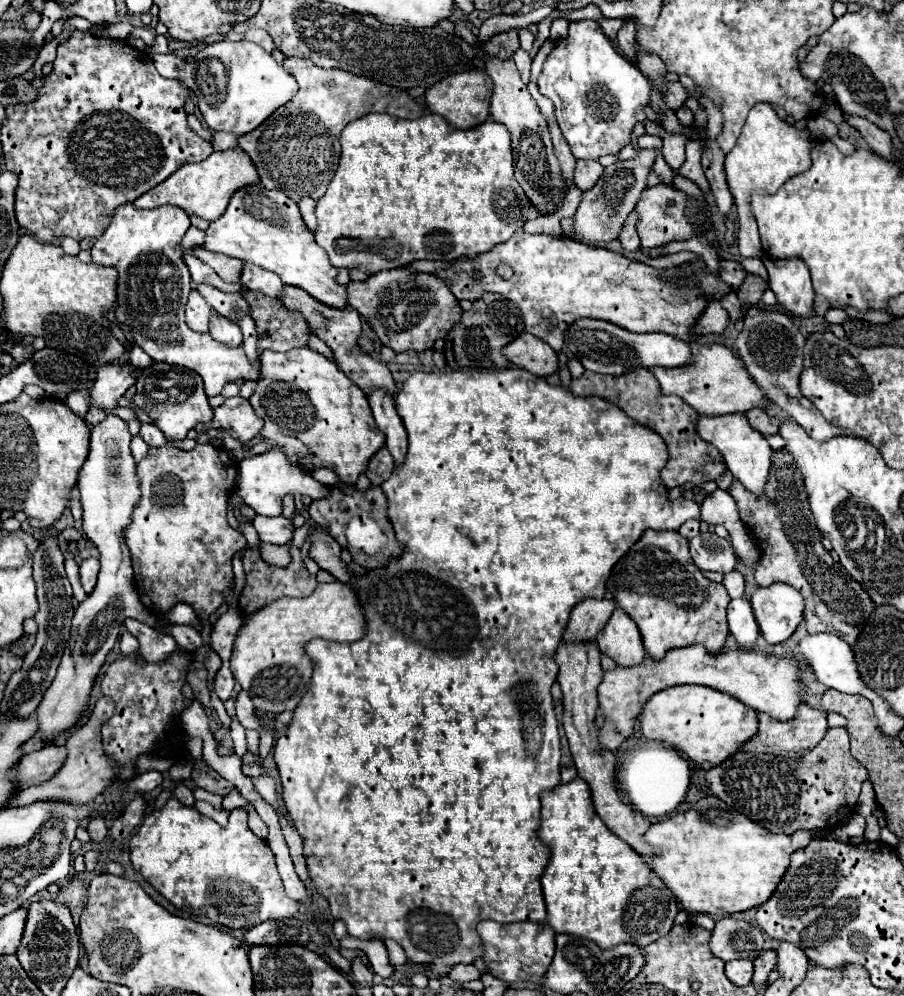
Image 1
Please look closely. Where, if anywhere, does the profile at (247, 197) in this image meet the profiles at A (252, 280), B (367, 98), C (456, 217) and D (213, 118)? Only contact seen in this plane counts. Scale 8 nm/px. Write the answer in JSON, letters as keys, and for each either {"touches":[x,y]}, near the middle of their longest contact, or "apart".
{"A":{"touches":[267,270]},"B":{"touches":[279,190]},"C":{"touches":[325,251]},"D":"apart"}

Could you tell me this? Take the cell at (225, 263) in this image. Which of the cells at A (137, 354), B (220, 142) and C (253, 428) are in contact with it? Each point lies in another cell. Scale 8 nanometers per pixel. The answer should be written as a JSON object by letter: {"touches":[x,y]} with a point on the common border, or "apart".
{"A":"apart","B":"apart","C":"apart"}

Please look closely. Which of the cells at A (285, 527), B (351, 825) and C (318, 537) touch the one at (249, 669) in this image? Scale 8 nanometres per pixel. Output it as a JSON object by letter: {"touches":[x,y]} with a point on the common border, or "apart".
{"A":"apart","B":{"touches":[333,640]},"C":{"touches":[342,582]}}

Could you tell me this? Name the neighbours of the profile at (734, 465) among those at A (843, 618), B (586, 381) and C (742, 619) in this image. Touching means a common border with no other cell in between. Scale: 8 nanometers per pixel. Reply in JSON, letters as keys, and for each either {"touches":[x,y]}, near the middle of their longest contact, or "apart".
{"A":{"touches":[766,480]},"B":{"touches":[709,442]},"C":"apart"}

